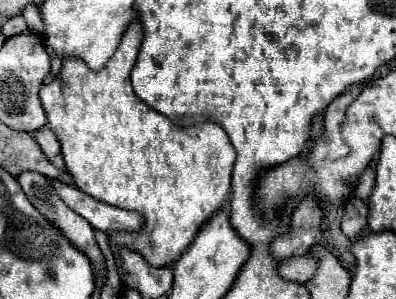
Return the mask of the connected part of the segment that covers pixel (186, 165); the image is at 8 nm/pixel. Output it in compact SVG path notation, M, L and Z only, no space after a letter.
M134 20L122 34L118 50L102 70L90 70L84 62L80 62L80 58L66 56L54 82L42 86L40 100L48 116L48 128L56 132L62 144L66 170L72 174L76 186L96 200L140 212L146 218L142 234L112 234L108 238L110 246L138 250L152 266L168 266L186 252L186 246L194 240L202 222L206 222L214 210L226 206L224 202L230 192L236 150L218 122L202 122L192 128L184 128L146 106L146 102L134 94L130 72L136 64L140 42L142 24L140 20Z

